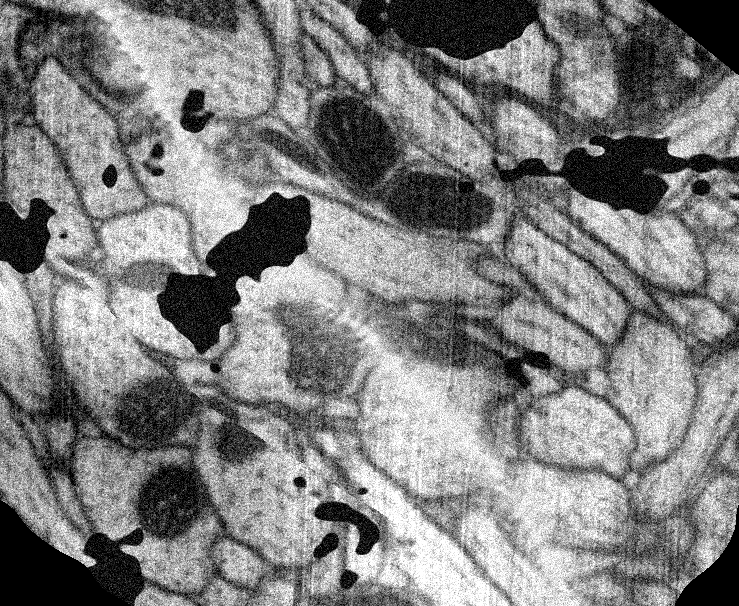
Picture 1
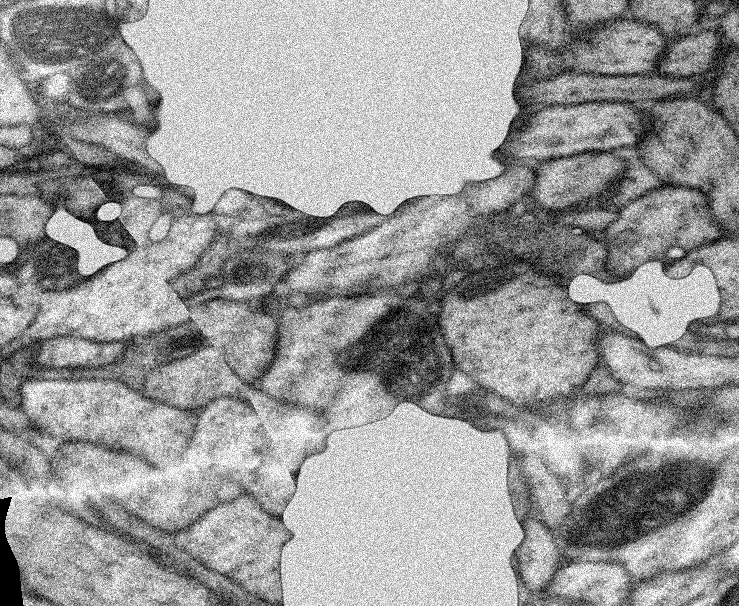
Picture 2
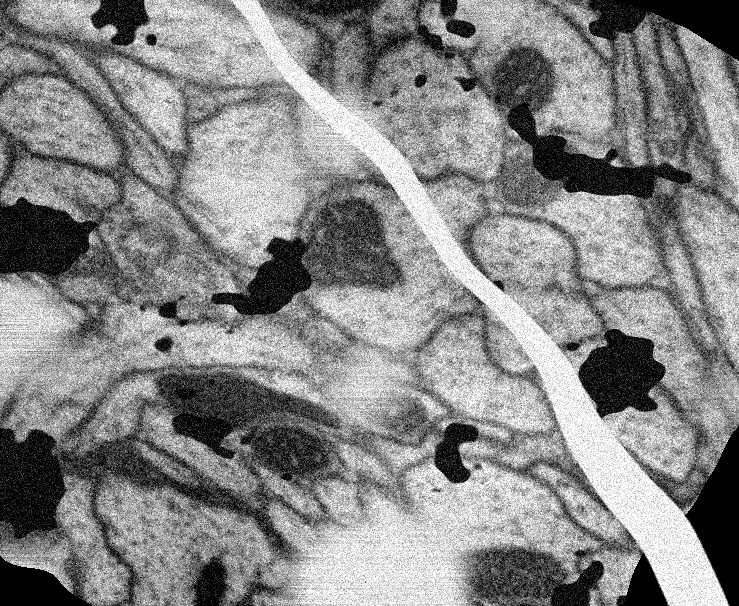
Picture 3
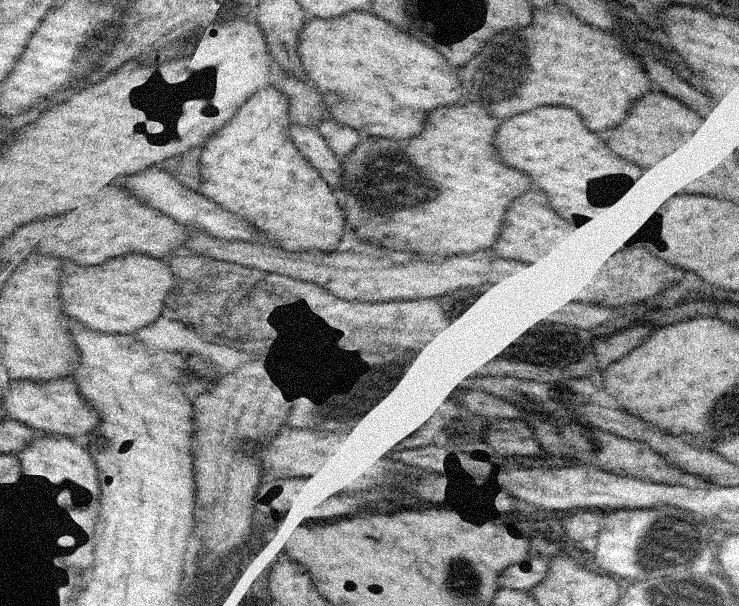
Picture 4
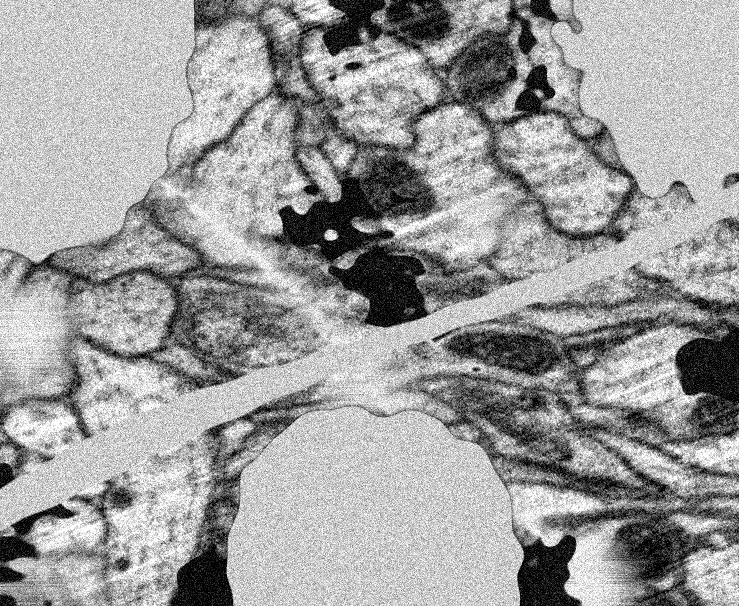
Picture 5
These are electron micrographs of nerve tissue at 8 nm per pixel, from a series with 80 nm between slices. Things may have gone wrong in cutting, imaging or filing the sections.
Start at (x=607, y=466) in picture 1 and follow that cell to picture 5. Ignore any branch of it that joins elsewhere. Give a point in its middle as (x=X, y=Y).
(x=128, y=316)

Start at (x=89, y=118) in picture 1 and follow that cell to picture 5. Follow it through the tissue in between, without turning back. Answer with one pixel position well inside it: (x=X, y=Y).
(x=724, y=265)

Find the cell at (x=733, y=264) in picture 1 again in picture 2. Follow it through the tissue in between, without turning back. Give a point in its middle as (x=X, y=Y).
(x=665, y=1)

